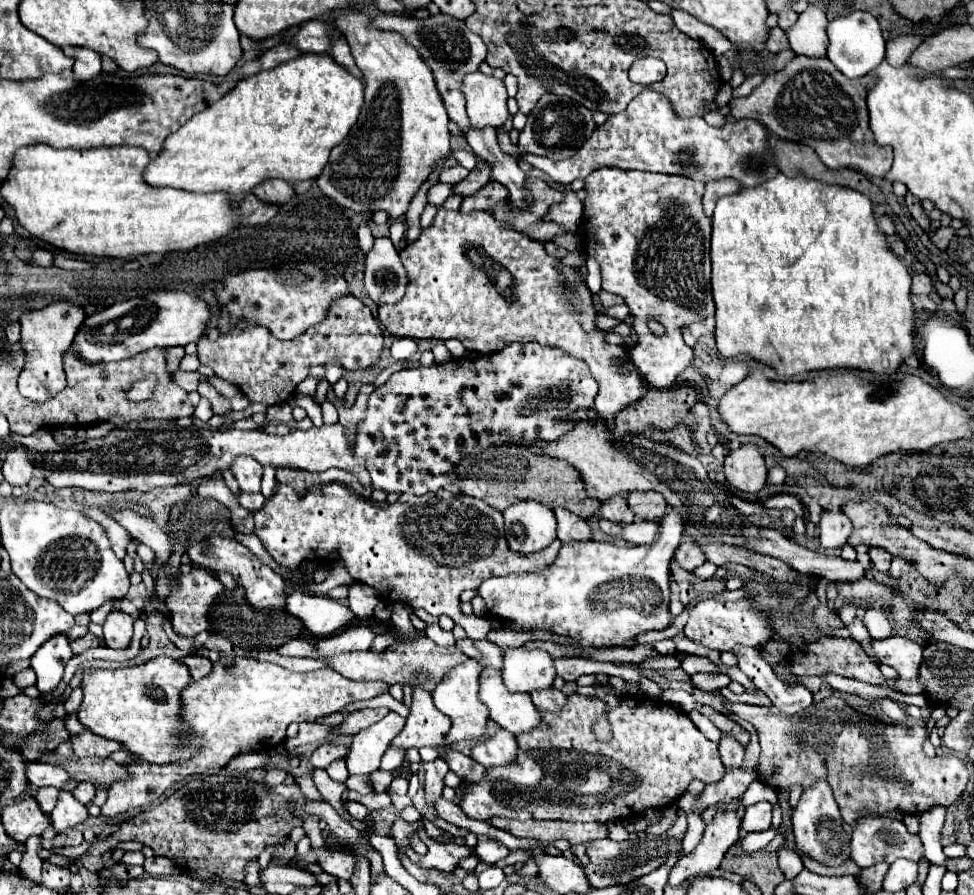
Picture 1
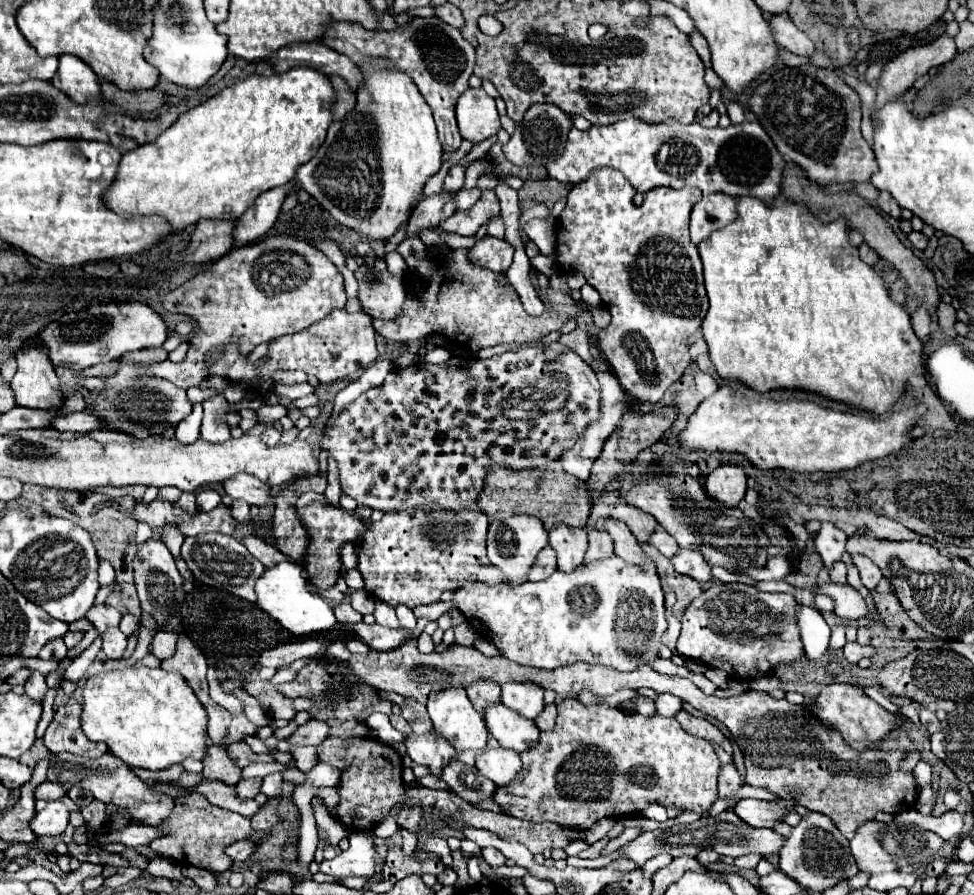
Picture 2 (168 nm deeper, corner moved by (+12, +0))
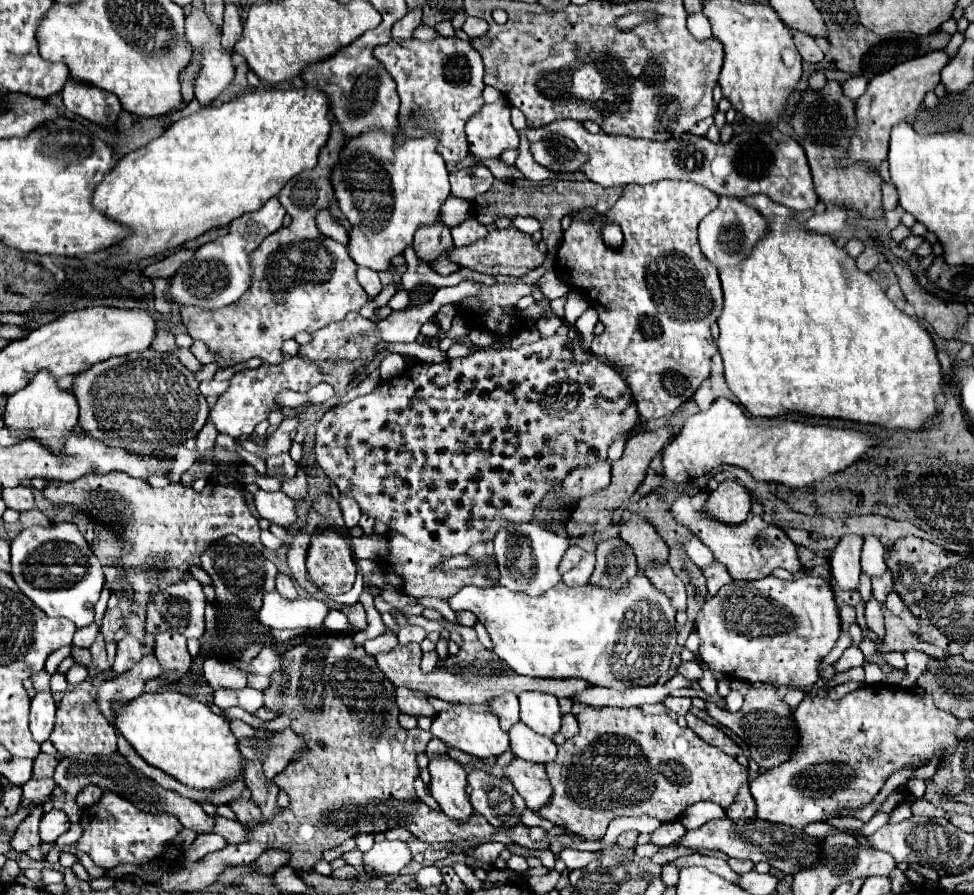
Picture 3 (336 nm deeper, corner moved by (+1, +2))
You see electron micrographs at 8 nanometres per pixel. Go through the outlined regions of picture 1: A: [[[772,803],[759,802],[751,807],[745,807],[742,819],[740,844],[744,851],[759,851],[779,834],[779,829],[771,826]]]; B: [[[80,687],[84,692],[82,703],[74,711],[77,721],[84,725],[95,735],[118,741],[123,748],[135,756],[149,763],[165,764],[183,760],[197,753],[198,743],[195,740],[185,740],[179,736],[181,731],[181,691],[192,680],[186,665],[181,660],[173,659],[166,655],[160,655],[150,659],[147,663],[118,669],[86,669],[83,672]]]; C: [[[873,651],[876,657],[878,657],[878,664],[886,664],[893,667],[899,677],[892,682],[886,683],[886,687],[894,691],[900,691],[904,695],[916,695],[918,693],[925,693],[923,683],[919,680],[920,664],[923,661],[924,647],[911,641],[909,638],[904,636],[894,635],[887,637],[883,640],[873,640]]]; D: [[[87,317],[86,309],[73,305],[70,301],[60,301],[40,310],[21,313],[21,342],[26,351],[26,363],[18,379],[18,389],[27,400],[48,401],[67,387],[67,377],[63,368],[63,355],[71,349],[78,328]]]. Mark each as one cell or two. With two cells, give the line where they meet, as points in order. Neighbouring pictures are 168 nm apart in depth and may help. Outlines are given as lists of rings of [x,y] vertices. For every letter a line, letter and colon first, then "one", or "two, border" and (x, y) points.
A: two, border (770, 826), (765, 830), (745, 831), (743, 833)
B: one
C: one
D: one

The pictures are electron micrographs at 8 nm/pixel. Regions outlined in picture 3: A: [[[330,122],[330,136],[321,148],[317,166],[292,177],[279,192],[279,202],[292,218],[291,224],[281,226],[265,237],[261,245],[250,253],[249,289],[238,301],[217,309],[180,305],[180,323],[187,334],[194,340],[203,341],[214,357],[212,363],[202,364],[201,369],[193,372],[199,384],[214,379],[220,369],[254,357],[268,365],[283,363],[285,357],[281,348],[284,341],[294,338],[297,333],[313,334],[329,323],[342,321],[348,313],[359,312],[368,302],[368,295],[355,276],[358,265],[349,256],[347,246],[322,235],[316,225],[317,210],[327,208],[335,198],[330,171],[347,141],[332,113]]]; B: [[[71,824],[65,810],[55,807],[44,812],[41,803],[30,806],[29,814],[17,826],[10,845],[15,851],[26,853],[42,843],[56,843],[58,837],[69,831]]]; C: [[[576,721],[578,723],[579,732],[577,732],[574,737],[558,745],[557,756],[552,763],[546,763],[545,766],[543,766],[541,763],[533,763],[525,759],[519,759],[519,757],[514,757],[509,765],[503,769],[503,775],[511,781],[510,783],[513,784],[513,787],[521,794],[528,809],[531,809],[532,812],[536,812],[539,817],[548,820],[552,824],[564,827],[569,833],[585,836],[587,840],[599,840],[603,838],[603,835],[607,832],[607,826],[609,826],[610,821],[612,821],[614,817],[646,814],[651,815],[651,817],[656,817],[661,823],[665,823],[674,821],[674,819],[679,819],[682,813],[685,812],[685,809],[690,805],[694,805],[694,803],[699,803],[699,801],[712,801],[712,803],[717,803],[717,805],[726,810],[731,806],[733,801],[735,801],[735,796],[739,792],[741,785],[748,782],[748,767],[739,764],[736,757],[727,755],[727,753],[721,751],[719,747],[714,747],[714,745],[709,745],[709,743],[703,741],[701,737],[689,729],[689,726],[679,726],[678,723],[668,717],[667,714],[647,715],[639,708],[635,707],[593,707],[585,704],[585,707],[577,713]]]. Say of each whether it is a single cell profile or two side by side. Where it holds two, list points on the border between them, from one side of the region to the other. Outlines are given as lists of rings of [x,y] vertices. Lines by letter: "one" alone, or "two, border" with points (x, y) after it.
A: one
B: two, border (44, 812), (38, 827), (38, 834), (42, 842)
C: two, border (545, 766), (545, 780), (551, 788), (551, 795), (546, 803), (536, 812)

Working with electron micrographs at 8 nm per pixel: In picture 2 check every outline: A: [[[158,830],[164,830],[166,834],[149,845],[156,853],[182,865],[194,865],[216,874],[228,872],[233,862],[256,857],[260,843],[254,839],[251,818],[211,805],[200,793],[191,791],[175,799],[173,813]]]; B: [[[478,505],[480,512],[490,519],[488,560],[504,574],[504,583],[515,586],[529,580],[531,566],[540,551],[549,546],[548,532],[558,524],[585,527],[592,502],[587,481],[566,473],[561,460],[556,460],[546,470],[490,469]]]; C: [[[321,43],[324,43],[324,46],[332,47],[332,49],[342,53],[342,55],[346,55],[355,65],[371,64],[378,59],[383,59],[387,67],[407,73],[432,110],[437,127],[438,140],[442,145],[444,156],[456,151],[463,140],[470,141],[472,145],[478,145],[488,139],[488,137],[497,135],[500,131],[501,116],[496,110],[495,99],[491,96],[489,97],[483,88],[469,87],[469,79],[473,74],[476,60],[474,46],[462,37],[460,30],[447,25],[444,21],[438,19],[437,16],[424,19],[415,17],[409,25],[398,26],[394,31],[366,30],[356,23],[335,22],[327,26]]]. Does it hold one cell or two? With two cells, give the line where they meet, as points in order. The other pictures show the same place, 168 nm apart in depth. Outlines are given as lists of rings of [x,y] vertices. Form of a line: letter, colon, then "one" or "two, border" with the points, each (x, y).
A: two, border (253, 838), (248, 837), (236, 840), (224, 850), (225, 854), (233, 861)
B: two, border (490, 520), (493, 518), (504, 519), (516, 514), (532, 515), (539, 520), (547, 532)
C: two, border (469, 88), (457, 99), (454, 107), (457, 128), (463, 139)

